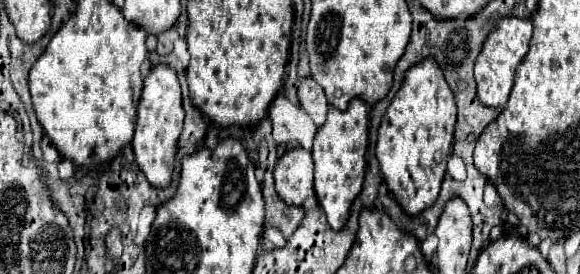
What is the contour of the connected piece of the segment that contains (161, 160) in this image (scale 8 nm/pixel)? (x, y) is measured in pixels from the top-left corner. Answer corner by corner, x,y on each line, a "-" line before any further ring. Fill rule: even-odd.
156,64
144,76
142,96
138,102
136,130
134,130
134,138
132,138
134,160
136,160
138,168
146,174
146,178
152,186
164,188
170,182
176,144
178,144
178,136
182,132
182,122
184,122
182,92
180,92
176,70
172,70
166,64

